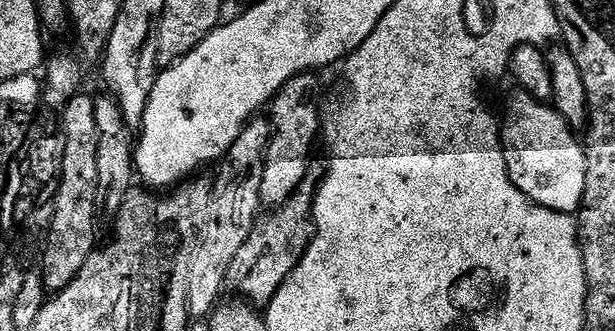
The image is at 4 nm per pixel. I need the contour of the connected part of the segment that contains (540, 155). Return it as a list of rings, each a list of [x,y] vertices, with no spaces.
[[[513,87],[505,101],[505,109],[505,121],[503,117],[500,122],[501,150],[515,187],[552,213],[576,214],[587,183],[585,147],[578,134],[552,104],[535,99],[526,89]]]

